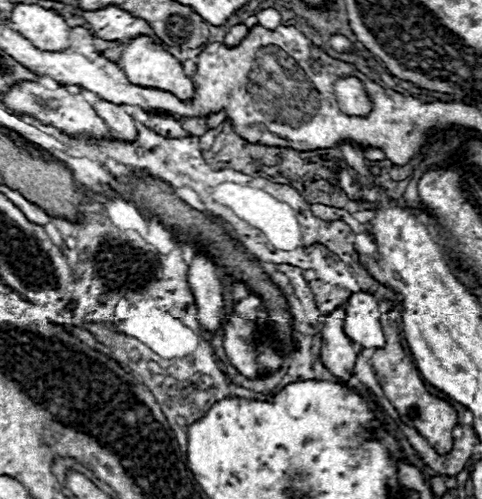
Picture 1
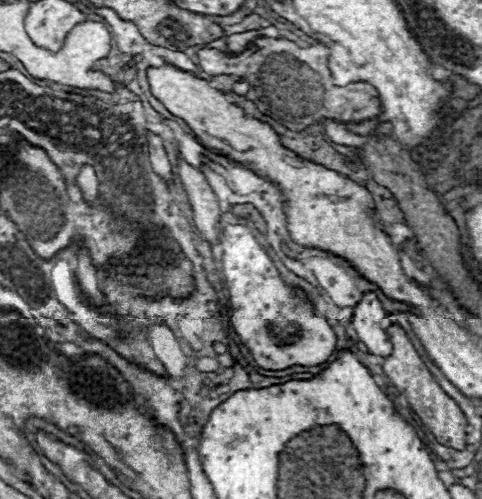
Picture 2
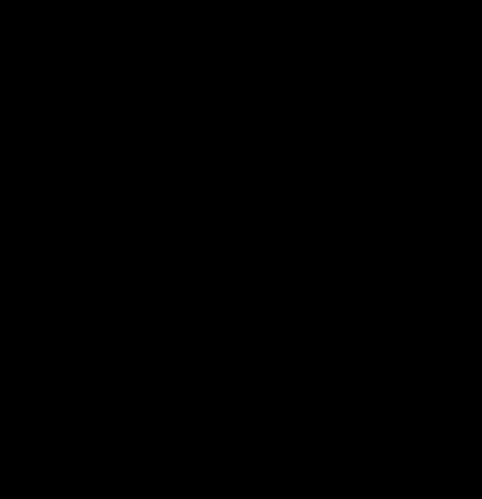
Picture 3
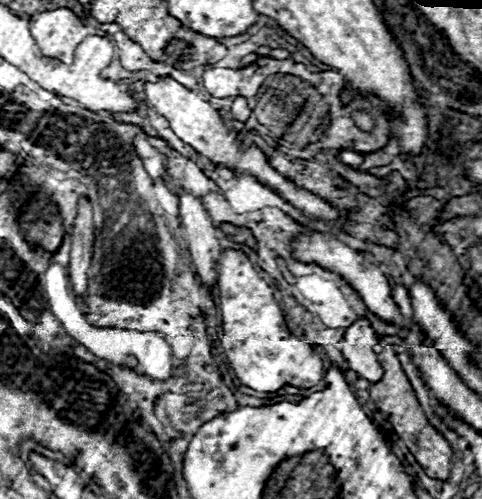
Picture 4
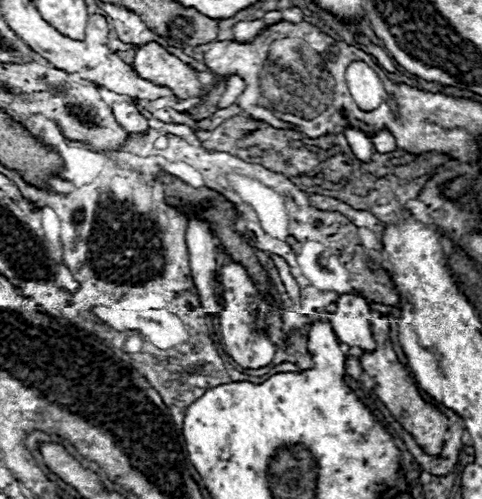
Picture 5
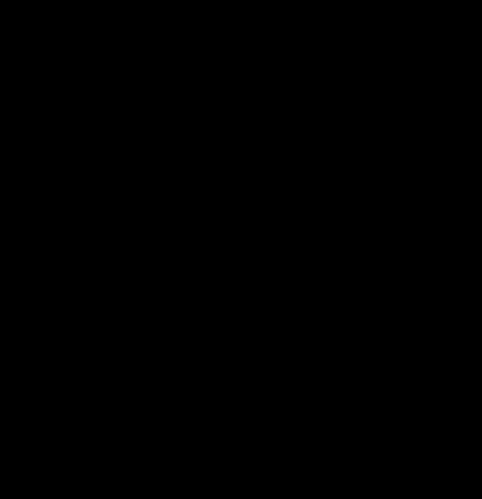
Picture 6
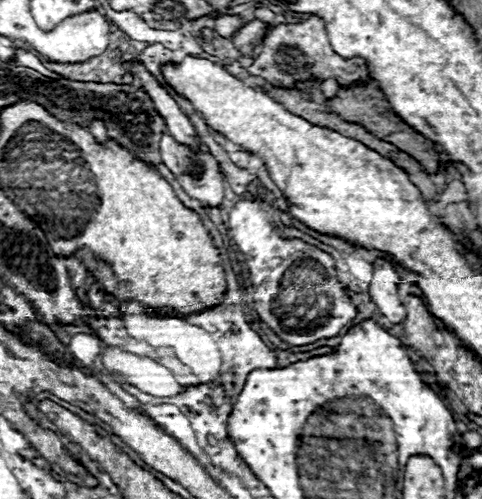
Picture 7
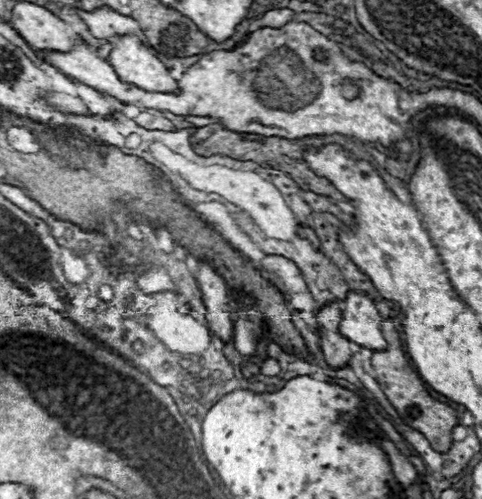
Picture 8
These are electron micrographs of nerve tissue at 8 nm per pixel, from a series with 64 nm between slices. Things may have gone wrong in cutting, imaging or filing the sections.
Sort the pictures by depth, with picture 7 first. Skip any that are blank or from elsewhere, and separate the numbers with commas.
7, 2, 4, 5, 1, 8

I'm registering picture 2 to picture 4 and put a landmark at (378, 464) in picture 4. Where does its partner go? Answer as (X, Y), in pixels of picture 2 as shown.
(391, 437)

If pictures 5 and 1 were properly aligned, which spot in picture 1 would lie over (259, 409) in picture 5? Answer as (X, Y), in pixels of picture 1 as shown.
(265, 424)

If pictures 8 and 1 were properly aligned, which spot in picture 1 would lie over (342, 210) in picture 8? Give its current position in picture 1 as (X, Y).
(349, 217)

